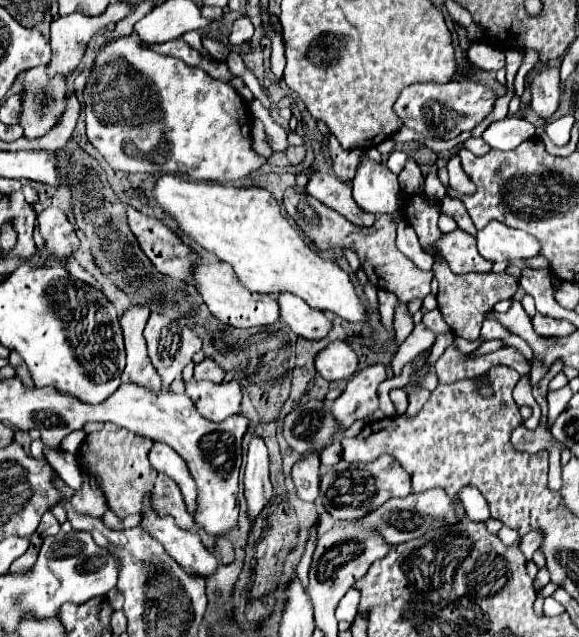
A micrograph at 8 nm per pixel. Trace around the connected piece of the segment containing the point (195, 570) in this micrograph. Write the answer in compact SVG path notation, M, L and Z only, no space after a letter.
M152 508L144 510L142 528L152 534L168 554L184 568L184 572L192 576L212 576L218 568L216 556L212 556L206 546L200 542L198 530L184 530L174 524L172 516L160 518Z

